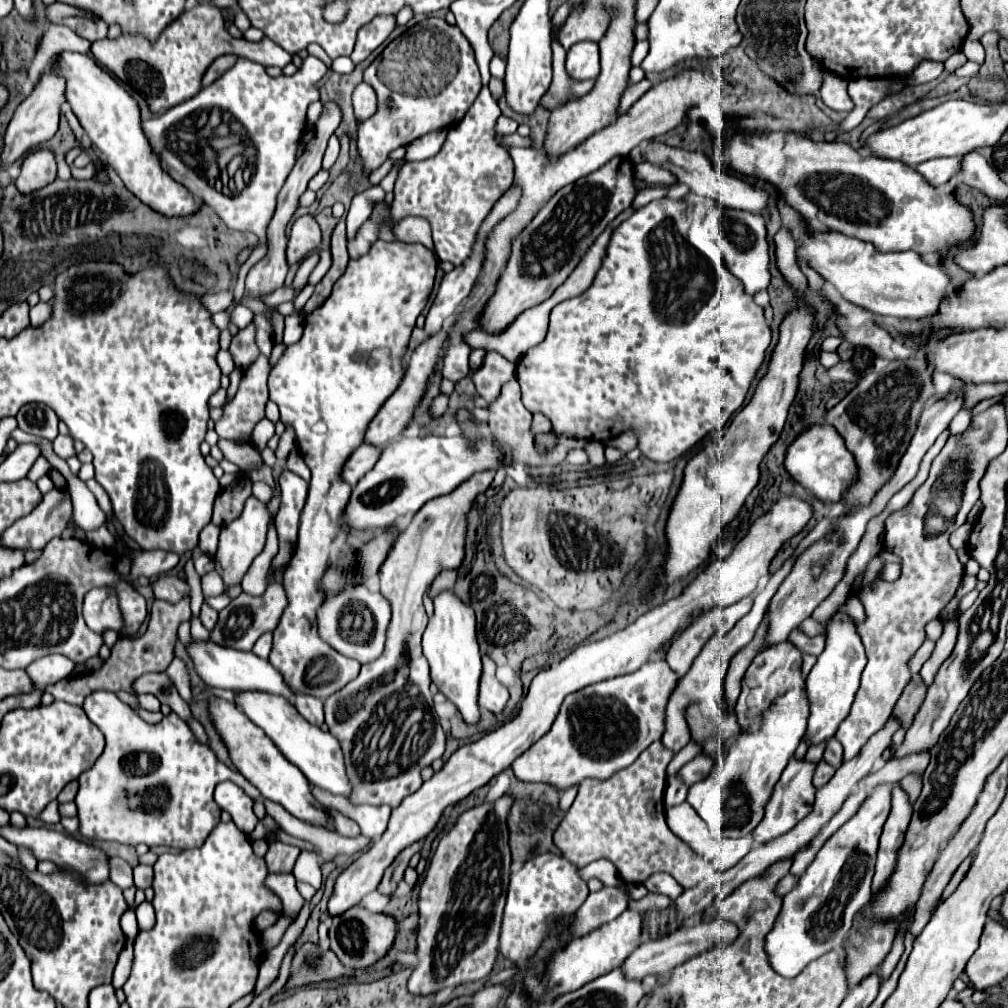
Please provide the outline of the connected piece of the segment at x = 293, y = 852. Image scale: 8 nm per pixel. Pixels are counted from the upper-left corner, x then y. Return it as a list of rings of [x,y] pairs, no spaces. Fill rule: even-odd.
[[[270,842],[264,860],[270,872],[290,872],[298,854],[300,854],[300,848],[296,846],[288,846],[282,842]]]

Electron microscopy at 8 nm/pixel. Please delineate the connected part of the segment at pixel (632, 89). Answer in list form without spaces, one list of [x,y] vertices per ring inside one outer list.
[[[644,78],[644,80],[638,82],[638,84],[630,84],[630,86],[624,90],[624,94],[620,96],[620,102],[618,102],[618,116],[624,114],[624,112],[628,112],[628,108],[630,108],[650,86],[652,86],[652,84],[650,84],[648,78]]]

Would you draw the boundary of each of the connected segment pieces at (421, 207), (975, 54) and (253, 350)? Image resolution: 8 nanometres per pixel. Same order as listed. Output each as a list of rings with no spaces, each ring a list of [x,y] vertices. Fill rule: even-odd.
[[[482,86],[468,114],[448,130],[442,150],[422,162],[406,162],[400,168],[394,200],[390,204],[390,220],[384,220],[378,230],[378,240],[394,242],[392,226],[406,216],[422,216],[432,226],[434,250],[440,260],[460,266],[470,258],[476,244],[476,234],[484,218],[490,214],[496,200],[510,188],[514,166],[510,156],[494,138],[494,124],[500,108],[488,86]]]
[[[965,39],[962,52],[968,60],[976,62],[979,65],[982,65],[985,60],[985,50],[979,41]]]
[[[250,324],[248,328],[240,330],[234,338],[232,338],[232,344],[230,344],[230,354],[236,362],[236,368],[244,370],[248,368],[256,358],[258,358],[258,348],[256,348],[256,342],[254,342],[254,324]]]

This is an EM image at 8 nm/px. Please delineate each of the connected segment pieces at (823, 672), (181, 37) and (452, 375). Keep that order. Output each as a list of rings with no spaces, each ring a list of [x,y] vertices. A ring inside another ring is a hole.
[[[836,614],[832,624],[828,626],[828,638],[826,648],[818,656],[818,662],[814,664],[812,672],[806,678],[806,690],[810,696],[810,708],[812,714],[808,718],[808,730],[804,734],[804,740],[808,746],[822,744],[830,736],[836,734],[838,724],[848,716],[850,706],[854,702],[854,694],[860,686],[860,672],[864,670],[866,654],[864,646],[856,634],[856,628],[852,624],[852,618],[848,614]]]
[[[196,4],[190,10],[184,10],[172,24],[164,28],[164,32],[156,40],[146,40],[142,34],[120,34],[118,38],[102,38],[92,42],[92,54],[98,64],[106,66],[116,78],[132,86],[146,102],[152,112],[164,112],[188,98],[192,98],[200,90],[200,78],[206,72],[206,66],[224,54],[240,54],[248,60],[256,60],[262,66],[278,66],[284,68],[292,56],[274,44],[268,38],[262,38],[258,44],[248,40],[236,40],[228,34],[224,26],[224,18],[220,10],[212,4]]]
[[[456,342],[454,346],[448,348],[446,356],[444,356],[444,378],[458,382],[460,378],[464,378],[470,368],[468,368],[468,356],[470,356],[472,348],[466,342]]]

